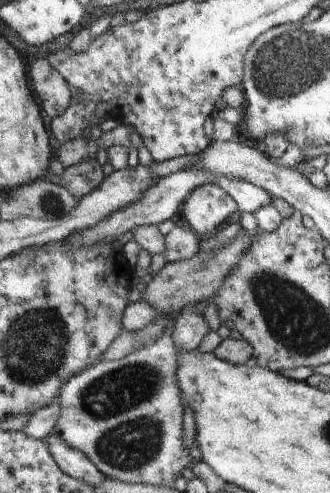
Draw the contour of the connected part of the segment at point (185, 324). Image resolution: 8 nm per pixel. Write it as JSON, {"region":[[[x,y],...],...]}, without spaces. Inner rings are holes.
{"region":[[[194,305],[179,312],[172,336],[180,352],[194,352],[210,330],[208,320]]]}

